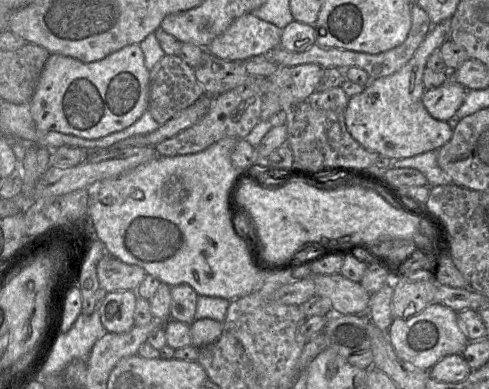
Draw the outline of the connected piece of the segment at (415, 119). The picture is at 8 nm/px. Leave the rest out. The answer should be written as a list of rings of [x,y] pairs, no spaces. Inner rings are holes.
[[[451,19],[433,25],[413,57],[396,73],[371,79],[360,94],[349,98],[345,109],[345,122],[351,136],[364,148],[392,160],[416,156],[428,151],[435,151],[444,146],[453,135],[448,122],[434,119],[425,109],[422,96],[425,93],[423,74],[428,58],[450,39]]]

